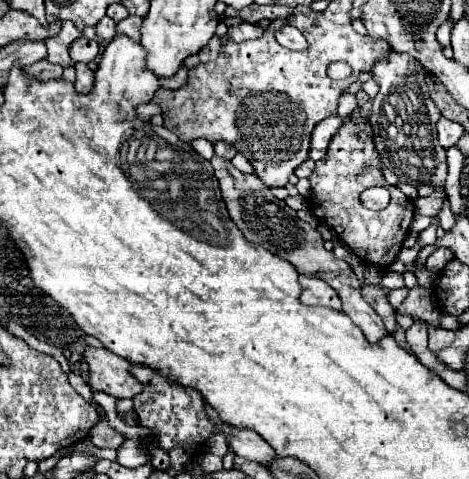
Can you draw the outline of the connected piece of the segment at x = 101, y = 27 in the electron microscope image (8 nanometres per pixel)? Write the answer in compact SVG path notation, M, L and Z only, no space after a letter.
M104 16L104 18L96 24L96 34L98 34L98 38L102 38L102 40L112 40L112 38L116 36L116 22L114 22L112 18Z

